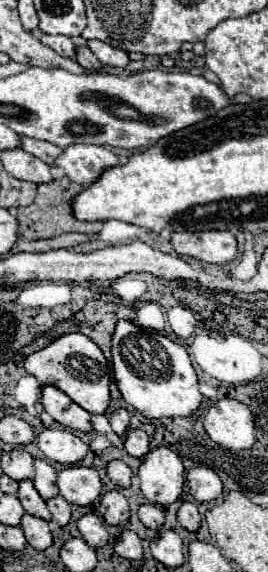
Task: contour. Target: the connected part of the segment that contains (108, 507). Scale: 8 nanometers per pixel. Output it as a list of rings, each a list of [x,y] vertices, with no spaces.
[[[108,491],[106,495],[102,495],[98,513],[104,517],[108,525],[122,525],[130,519],[128,501],[120,491]]]

